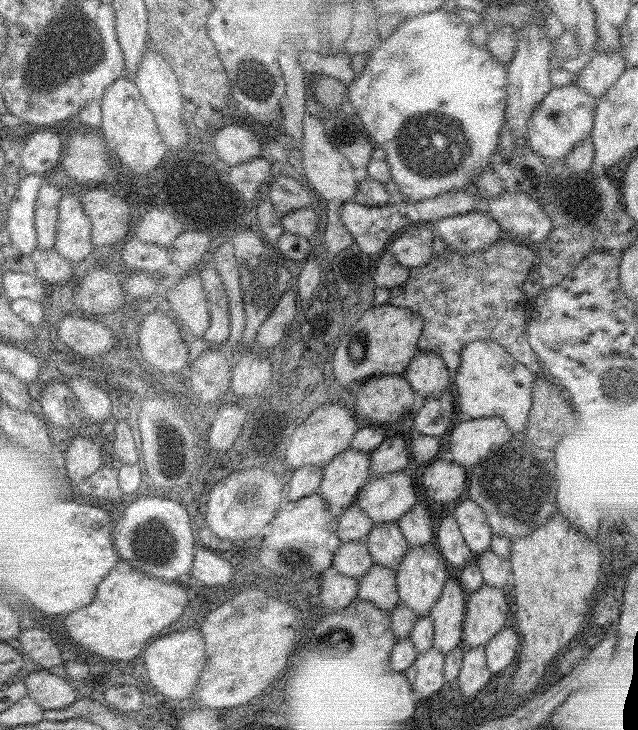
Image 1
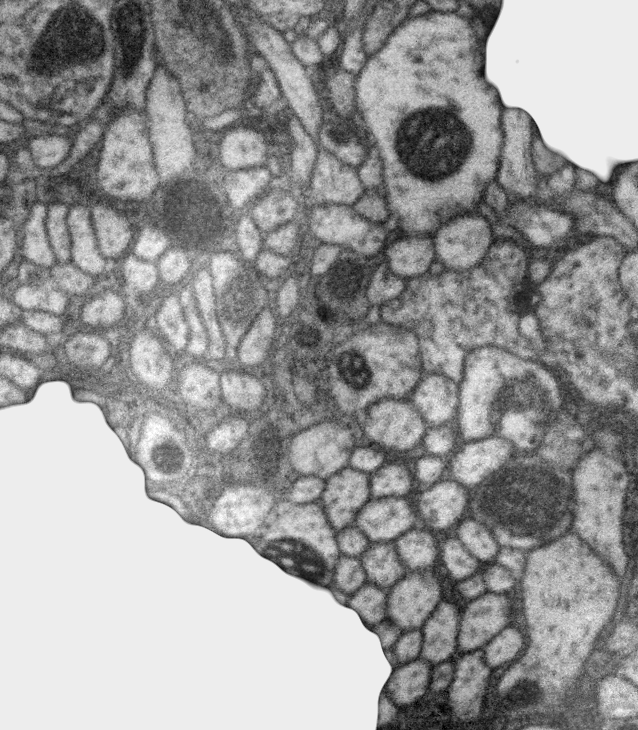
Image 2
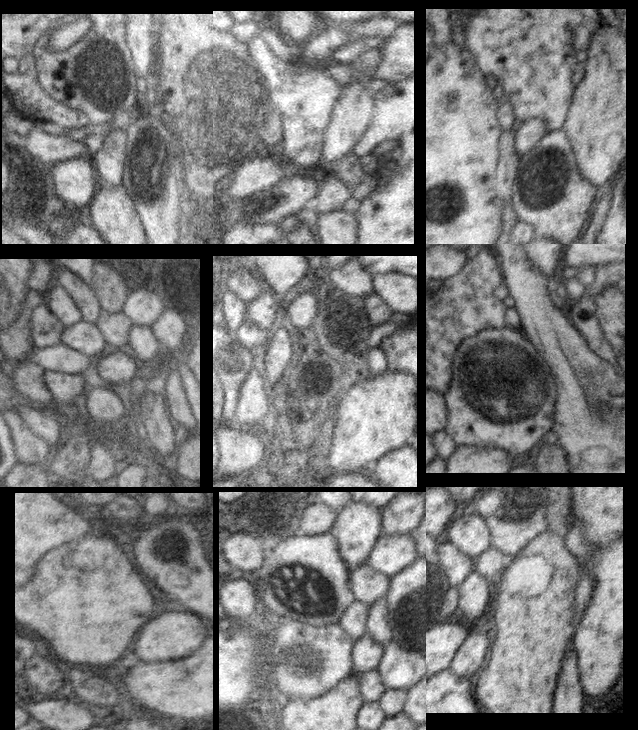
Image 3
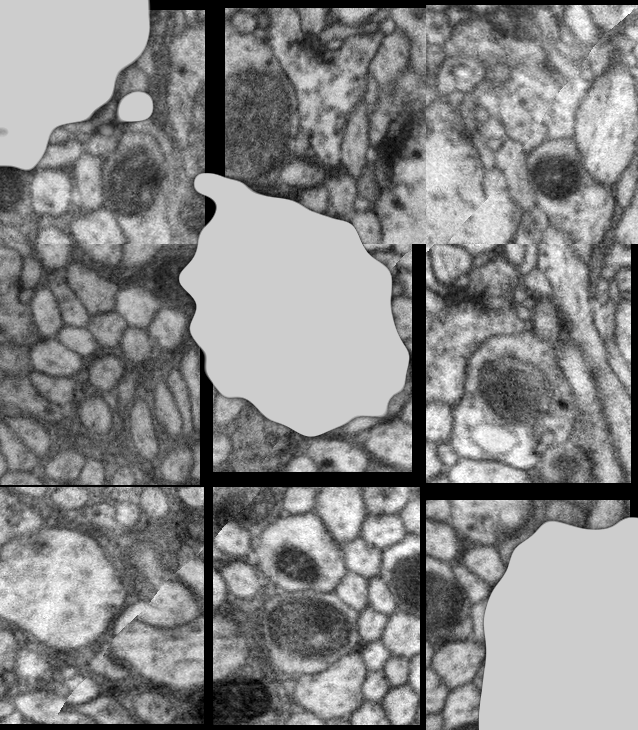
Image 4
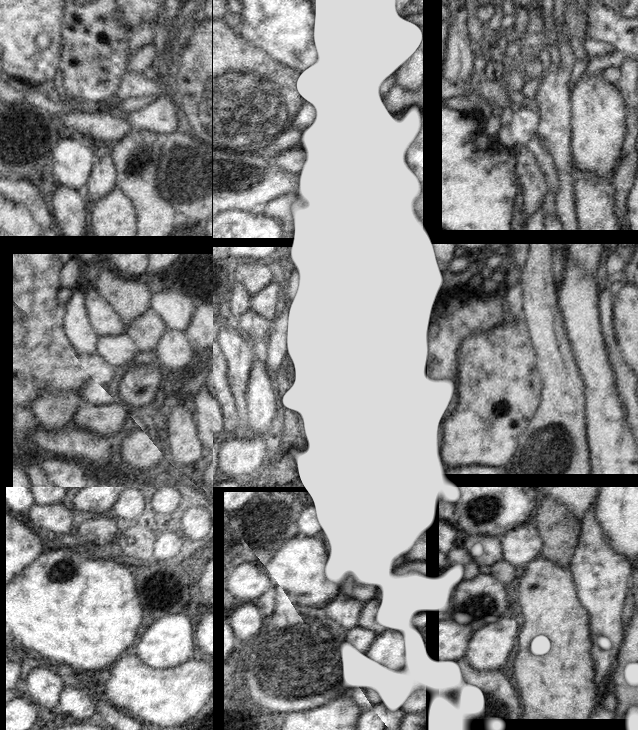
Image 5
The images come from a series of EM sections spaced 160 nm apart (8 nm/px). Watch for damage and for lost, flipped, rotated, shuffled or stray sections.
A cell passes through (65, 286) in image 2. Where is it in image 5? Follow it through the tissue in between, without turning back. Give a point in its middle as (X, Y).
(146, 329)

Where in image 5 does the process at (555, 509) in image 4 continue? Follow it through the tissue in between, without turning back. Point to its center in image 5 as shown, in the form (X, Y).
(560, 534)

